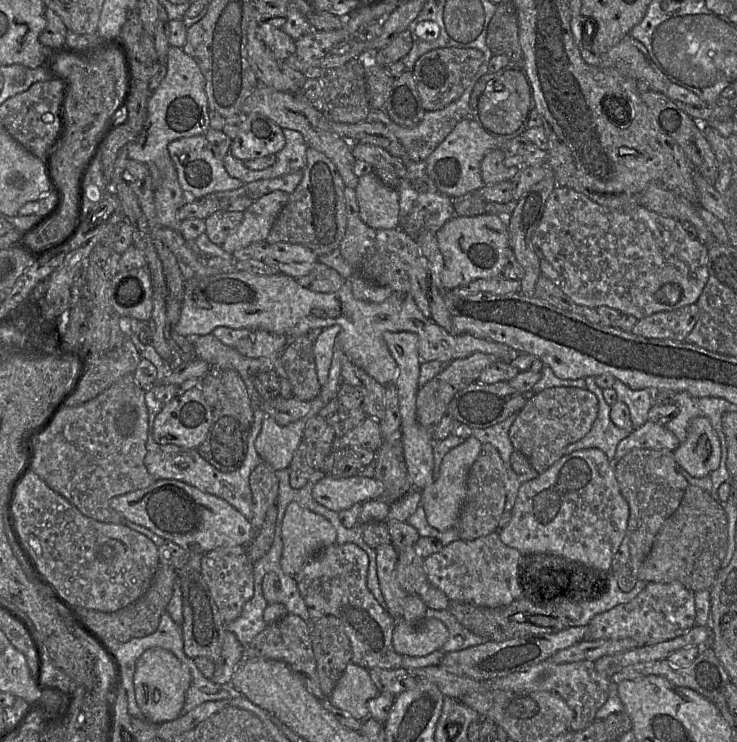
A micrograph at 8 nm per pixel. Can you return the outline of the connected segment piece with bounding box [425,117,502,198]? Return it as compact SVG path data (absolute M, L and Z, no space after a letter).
M474 118L460 121L425 160L427 173L438 190L451 198L473 194L483 188L481 163L487 153L501 149L502 142L487 132Z

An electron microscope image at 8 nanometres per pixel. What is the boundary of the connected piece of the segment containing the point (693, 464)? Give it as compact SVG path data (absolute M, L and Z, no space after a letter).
M703 416L694 417L687 436L673 451L677 465L693 477L704 477L717 469L720 463L720 444L710 423Z

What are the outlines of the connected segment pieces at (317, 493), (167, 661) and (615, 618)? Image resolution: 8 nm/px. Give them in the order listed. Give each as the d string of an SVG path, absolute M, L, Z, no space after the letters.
M325 475L312 490L312 496L319 504L335 512L349 509L357 503L379 499L383 493L381 481L364 476L335 478Z
M160 647L147 649L137 660L134 673L135 699L144 718L154 724L177 719L191 684L191 674L172 652Z
M679 582L647 583L631 601L595 615L587 625L584 639L631 638L641 646L674 639L695 625L694 592Z

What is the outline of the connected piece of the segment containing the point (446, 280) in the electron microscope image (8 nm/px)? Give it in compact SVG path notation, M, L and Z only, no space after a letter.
M496 214L455 215L435 233L435 236L444 260L441 282L447 291L477 279L491 278L502 273L510 249L505 218Z

